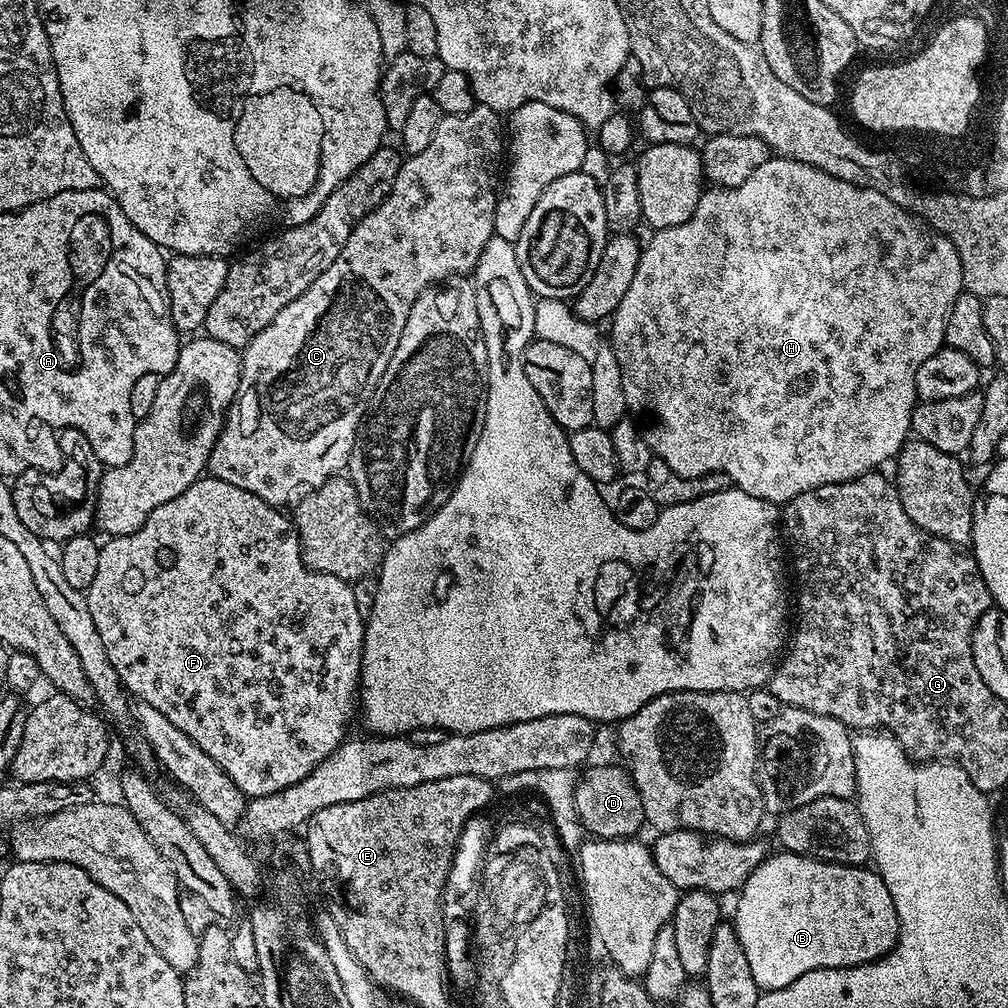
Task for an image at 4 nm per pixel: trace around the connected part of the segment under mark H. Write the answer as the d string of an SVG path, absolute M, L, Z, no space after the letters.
M776 156L762 162L762 166L758 166L758 170L754 170L754 174L750 174L750 178L746 178L746 182L742 182L742 186L737 188L712 186L709 189L709 192L708 189L701 191L698 206L689 220L678 226L661 228L651 233L652 241L643 245L638 270L634 270L634 279L630 282L630 290L626 290L626 295L623 296L618 310L610 320L610 325L612 324L610 344L615 348L619 365L622 366L622 382L628 399L632 402L648 400L649 406L652 407L652 429L647 429L646 439L652 448L653 457L666 462L666 466L670 466L670 470L674 470L674 474L678 474L682 478L698 478L711 472L721 472L729 476L733 485L742 489L746 494L750 494L754 498L762 498L769 504L777 506L783 506L798 494L812 492L824 484L841 484L854 479L855 476L862 476L865 472L879 469L884 466L880 464L886 463L888 459L889 463L900 455L900 450L904 447L912 431L912 411L916 409L918 403L916 394L918 366L922 366L922 362L926 362L926 358L930 358L930 354L945 347L944 331L948 315L956 299L961 292L965 291L962 278L962 258L958 258L958 250L954 246L954 242L950 242L939 232L929 230L913 213L898 207L890 198L886 198L886 194L873 188L859 188L857 184L842 182L842 178L834 178L820 168L810 166L806 162L788 160L784 156Z

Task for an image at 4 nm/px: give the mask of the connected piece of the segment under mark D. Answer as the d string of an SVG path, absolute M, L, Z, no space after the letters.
M600 764L597 768L592 768L584 777L577 779L574 784L575 792L573 802L575 804L574 813L585 833L602 840L627 840L637 835L636 831L640 827L645 827L644 807L642 798L634 786L632 776L627 768L616 764Z

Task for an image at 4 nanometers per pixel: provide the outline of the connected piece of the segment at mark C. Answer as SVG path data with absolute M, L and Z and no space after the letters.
M477 104L466 114L446 116L438 122L438 131L426 150L411 153L401 163L398 178L394 178L394 186L390 194L372 212L368 212L354 226L350 238L346 238L346 246L342 246L342 254L314 278L314 282L301 296L294 298L290 306L278 310L278 318L266 330L262 330L242 349L240 364L240 389L228 409L228 418L220 431L218 442L208 459L207 471L215 479L230 482L230 486L238 486L238 490L246 490L262 502L273 506L284 506L284 503L299 490L318 489L332 477L339 477L348 467L352 459L352 447L356 444L356 433L372 403L372 395L376 393L382 374L386 374L386 366L390 366L390 358L394 358L394 346L398 346L398 338L402 338L402 326L406 326L406 318L410 318L410 306L437 282L449 278L464 278L475 273L476 264L482 258L482 250L494 235L494 212L498 193L502 188L502 169L506 164L506 128L502 123L501 113L487 108L485 104Z

